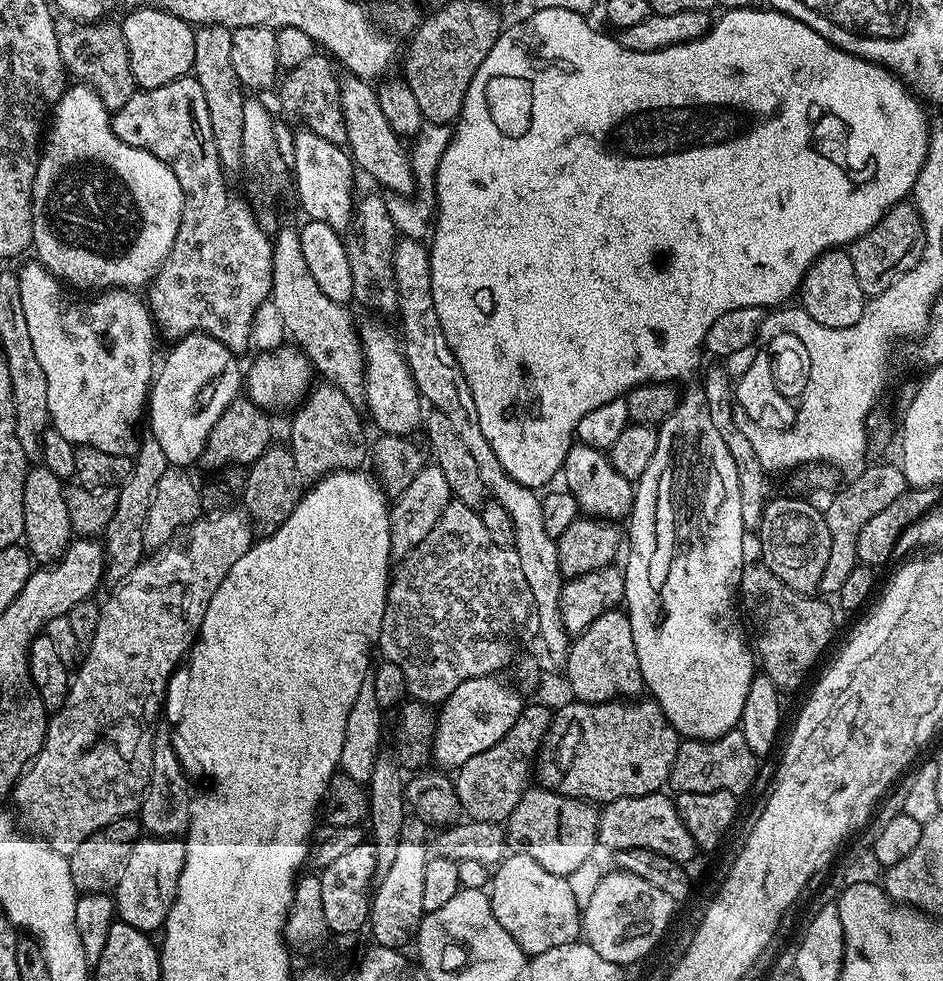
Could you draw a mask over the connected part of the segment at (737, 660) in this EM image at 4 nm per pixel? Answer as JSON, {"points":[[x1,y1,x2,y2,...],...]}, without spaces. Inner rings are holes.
{"points":[[699,387,686,391,680,397,680,403,666,418,662,425,662,438,656,447,656,459,646,466,646,474,635,481,632,497,630,519,626,524,626,544,632,549,628,552,628,561,622,564,624,574,624,604,628,613,630,630,634,634,634,650,638,650,638,666,642,670,645,689,651,699,659,704,666,718,680,733,681,737,694,740,712,740,737,727,742,714,742,706,746,703,746,694,750,691,750,682,758,674,758,664,754,659,753,649,744,641,746,628,738,615,738,589,744,573,746,557,744,557,744,535,746,529,742,522,742,494,738,490,738,466,734,466,734,457,726,442,722,442,722,434,718,434,718,426,714,426,710,418,710,406,706,406,706,394]]}

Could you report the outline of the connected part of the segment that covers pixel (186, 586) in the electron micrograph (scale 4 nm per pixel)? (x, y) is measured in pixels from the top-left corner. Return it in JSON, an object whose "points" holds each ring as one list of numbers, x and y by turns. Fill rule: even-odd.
{"points":[[235,507,227,508,225,512,201,515,200,519,189,524,179,542,173,542,149,555,140,561,138,566,127,576,121,584,115,585,112,597,108,601,103,601,100,617,98,618,98,630,94,630,94,638,87,641,88,653,79,661,80,669,75,669,68,685,66,702,58,711,51,713,48,718,48,729,46,738,42,742,42,750,33,758,31,764,24,769,20,779,16,781,16,787,10,793,10,800,16,803,16,808,28,819,28,824,37,837,43,838,52,845,54,850,70,854,78,850,78,846,86,838,90,838,97,830,106,827,110,822,114,822,123,816,133,815,139,809,140,800,144,797,146,786,150,782,150,770,152,769,152,737,154,729,157,727,156,715,160,712,160,703,164,700,164,691,168,688,168,675,180,664,180,659,187,657,192,651,192,645,196,643,202,618,206,614,206,606,210,606,210,598,214,598,214,590,222,586,222,578,230,574,230,566,246,554,246,550,254,543,254,529,245,513]]}

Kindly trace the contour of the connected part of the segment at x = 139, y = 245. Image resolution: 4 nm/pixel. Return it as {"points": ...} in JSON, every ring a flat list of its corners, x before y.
{"points":[[79,82,73,83,73,85,73,88,72,85,65,87,62,98,51,113,50,127,47,129,46,139,43,141,40,150,40,161,34,174,34,186,32,187,32,248,34,253,36,252,35,259,44,264,48,272,54,273,57,280,73,289,143,289,151,284,156,272,164,265,164,260,174,246,174,238,178,234,178,226,184,209,184,191,182,186,178,186,178,178,174,178,174,170,170,170,170,166,166,162,162,162,158,158,154,158,154,154,150,154,138,146,130,146,126,142,122,142,122,138,118,138,118,134,112,128,112,117,108,108,102,106,102,98,98,98,98,94,94,94,92,88]]}

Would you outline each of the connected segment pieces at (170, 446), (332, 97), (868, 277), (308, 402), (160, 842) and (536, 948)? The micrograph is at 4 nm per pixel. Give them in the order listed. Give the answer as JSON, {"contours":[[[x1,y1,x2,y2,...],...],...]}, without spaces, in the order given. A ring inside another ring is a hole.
{"contours":[[[191,332,188,336,183,336,181,340,175,341,171,345,172,349,168,352,168,357,164,360,164,365,159,365,158,371,155,373,154,379,150,385,150,391,148,393,148,402,146,405,146,424,150,427,150,435,156,439,158,446,162,446,162,454,166,454,169,465,175,466,177,469,184,470,189,466,187,464,195,465,199,461,202,450,206,446,208,441,208,435,210,430,214,430,214,422,218,422,218,418,222,418,222,410,226,410,226,406,230,406,230,402,234,402,241,395,242,392,242,364,238,361,237,353,231,352,226,346,222,346,222,342,218,342,218,338,208,336,204,332]],[[315,54,300,66,294,66,286,72,279,85,280,104,288,116,301,120,307,131,326,138,331,144,347,145,346,118,342,114,340,101,340,82,338,72,335,72,333,61,327,55]],[[901,202,889,208,888,213,870,231,859,236,850,246,854,275,865,297,882,294,882,290,889,288,902,274,906,274,906,270,916,265,923,249,924,227,915,203]],[[317,383,295,412,290,447,294,463,298,465,298,474,305,482,321,480,331,472,351,472,365,467,370,456,370,444,367,439,364,441,361,411,350,398,346,398,346,394,342,394,342,390,338,390,338,386]],[[145,835,137,840,130,854,130,862,126,862,126,870,114,891,114,908,119,919,149,934,155,933,155,928,156,931,163,929,170,906,174,906,178,878,185,862,186,846,183,839]],[[521,852,509,854,505,856,504,860,495,865,494,871,490,876,490,899,492,902,492,909,494,910,494,918,498,918,498,922,502,925,502,930,506,930,506,934,510,934,510,938,514,938,514,942,518,942,518,946,529,957,542,954,546,950,554,950,554,946,566,946,567,944,577,943,582,936,582,909,578,906,578,902,574,902,574,894,570,890,567,879,558,874,550,874,550,870,538,866,538,862,534,862,534,858,526,858,526,854]]]}

